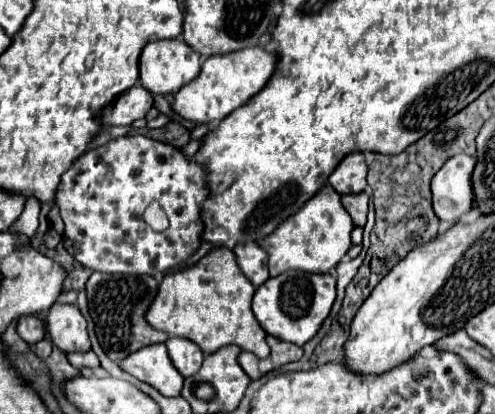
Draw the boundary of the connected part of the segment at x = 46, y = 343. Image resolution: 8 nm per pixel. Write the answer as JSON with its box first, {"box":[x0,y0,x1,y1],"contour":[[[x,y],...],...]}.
{"box":[29,339,52,360],"contour":[[[47,339],[37,342],[36,344],[30,344],[29,347],[36,356],[43,360],[48,358],[52,352],[52,342]]]}

